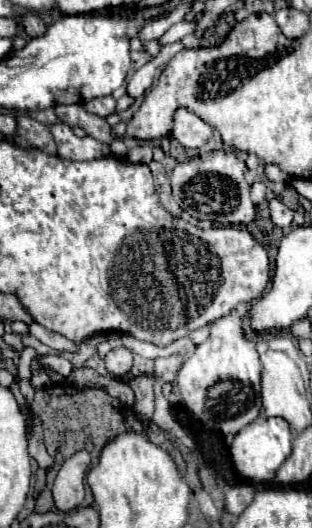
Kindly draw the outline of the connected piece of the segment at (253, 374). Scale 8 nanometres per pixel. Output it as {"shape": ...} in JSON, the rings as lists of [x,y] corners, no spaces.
{"shape":[[[237,311],[211,323],[207,341],[197,345],[195,353],[183,363],[177,383],[189,411],[209,429],[235,435],[261,415],[261,359],[257,339],[243,329],[243,317]]]}

